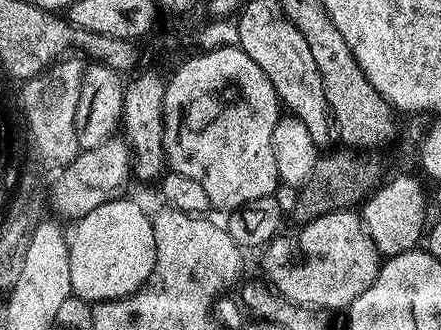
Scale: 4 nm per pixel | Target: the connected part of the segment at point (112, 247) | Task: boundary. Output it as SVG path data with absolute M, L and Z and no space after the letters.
M115 197L83 215L70 238L73 295L85 302L112 302L136 294L153 275L157 241L152 218L137 203Z

